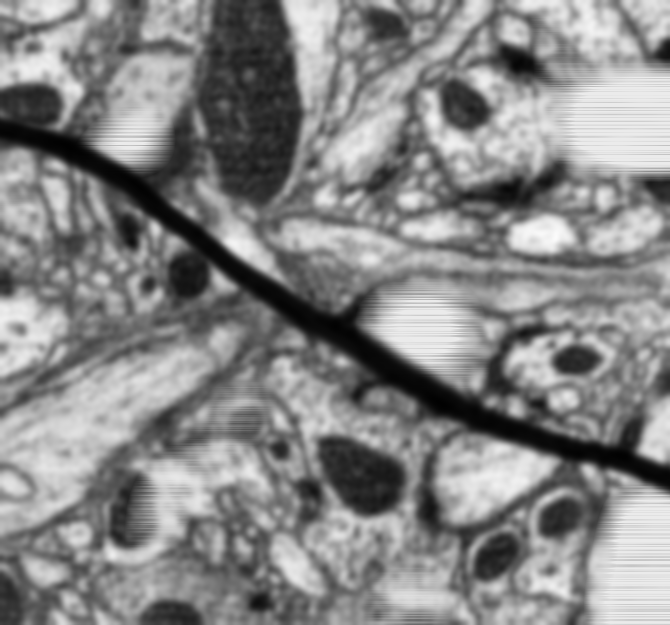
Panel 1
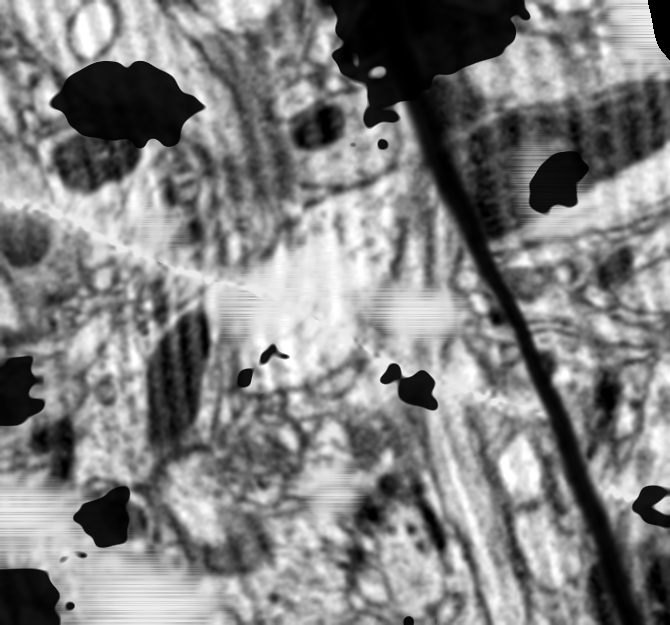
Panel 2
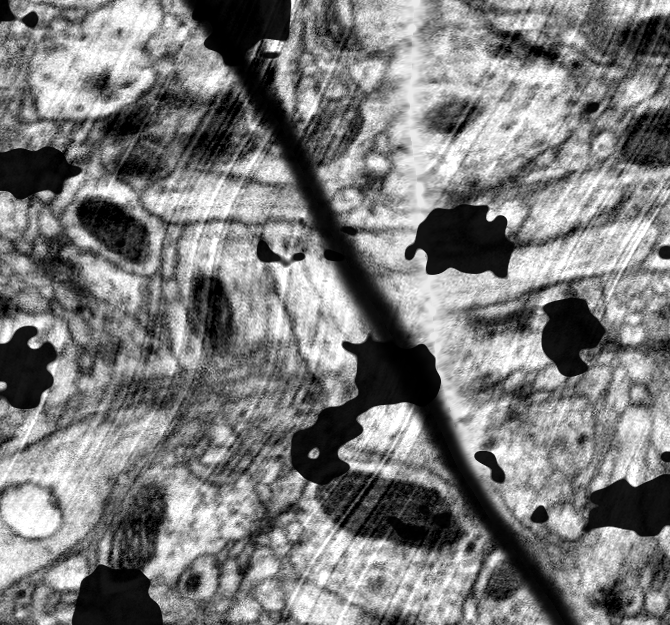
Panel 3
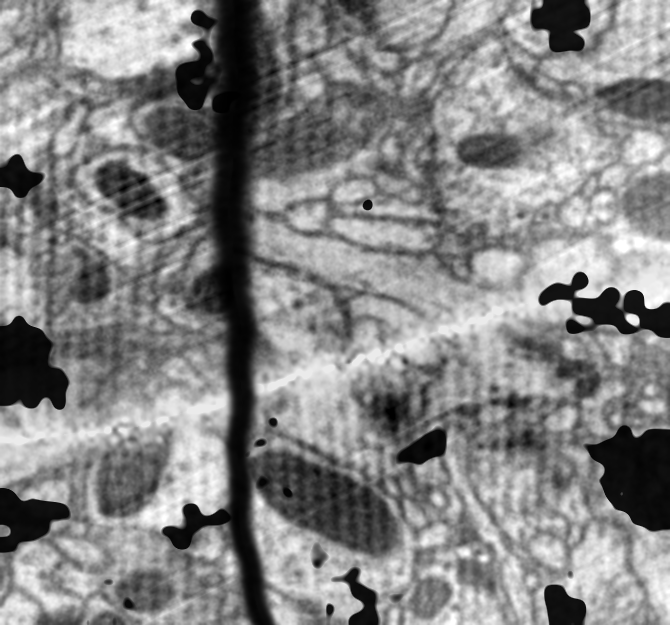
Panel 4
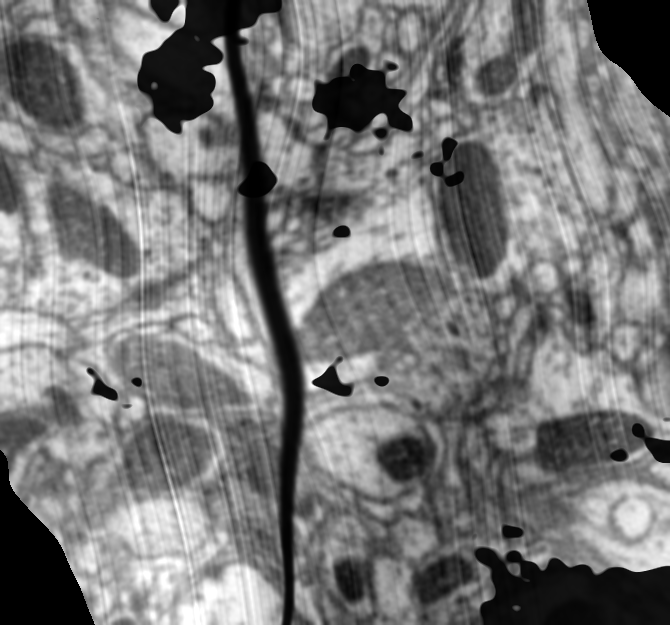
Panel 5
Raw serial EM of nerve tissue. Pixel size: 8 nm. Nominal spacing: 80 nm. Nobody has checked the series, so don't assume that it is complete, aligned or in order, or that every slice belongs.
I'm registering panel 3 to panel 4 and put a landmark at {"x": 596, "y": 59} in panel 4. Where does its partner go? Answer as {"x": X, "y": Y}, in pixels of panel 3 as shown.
{"x": 585, "y": 5}

